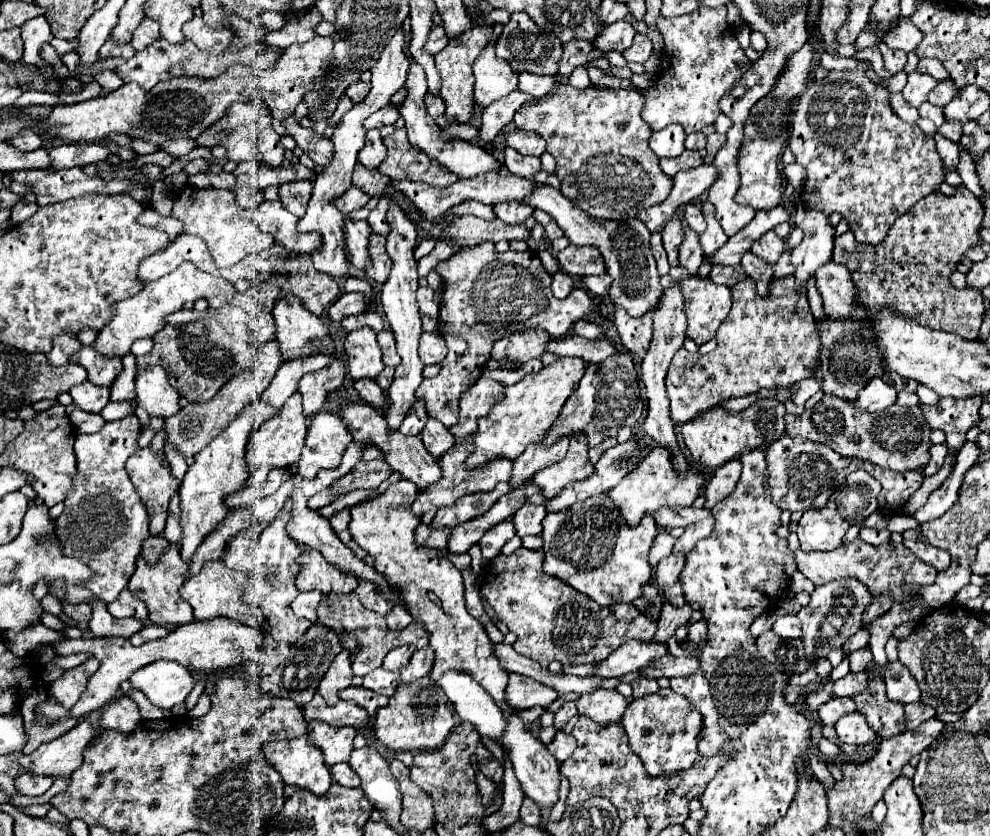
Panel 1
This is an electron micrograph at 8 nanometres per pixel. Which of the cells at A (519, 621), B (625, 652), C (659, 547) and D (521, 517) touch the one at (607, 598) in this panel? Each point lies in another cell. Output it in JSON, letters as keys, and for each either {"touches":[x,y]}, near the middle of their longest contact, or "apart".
{"A":{"touches":[569,585]},"B":"apart","C":{"touches":[649,550]},"D":{"touches":[541,523]}}

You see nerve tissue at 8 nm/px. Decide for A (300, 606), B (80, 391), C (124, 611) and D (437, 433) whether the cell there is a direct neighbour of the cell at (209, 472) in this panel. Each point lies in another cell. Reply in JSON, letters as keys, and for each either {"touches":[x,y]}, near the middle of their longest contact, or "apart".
{"A":"apart","B":"apart","C":"apart","D":"apart"}

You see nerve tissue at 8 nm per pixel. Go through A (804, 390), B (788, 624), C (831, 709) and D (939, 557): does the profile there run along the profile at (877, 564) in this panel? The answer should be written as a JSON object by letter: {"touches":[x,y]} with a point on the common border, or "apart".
{"A":"apart","B":"apart","C":"apart","D":{"touches":[919,558]}}

